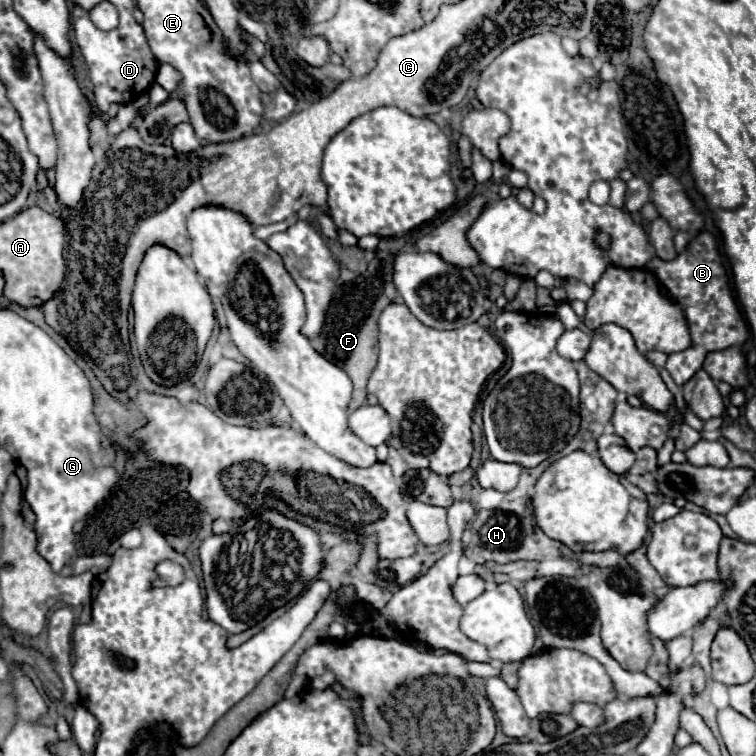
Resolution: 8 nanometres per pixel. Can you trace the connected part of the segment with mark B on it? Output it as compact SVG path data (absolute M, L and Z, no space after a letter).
M700 233L692 239L692 245L686 247L676 259L662 261L656 257L648 261L644 267L652 271L660 279L660 283L678 299L692 333L692 347L682 353L670 355L666 361L666 369L676 381L676 385L682 387L702 367L708 353L742 345L748 339L748 325L732 295L728 267L714 235Z

